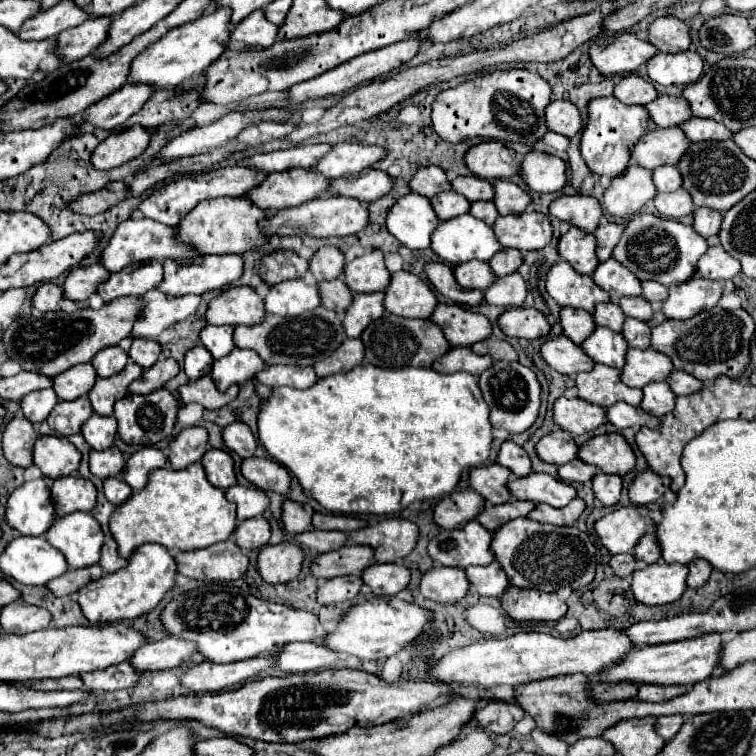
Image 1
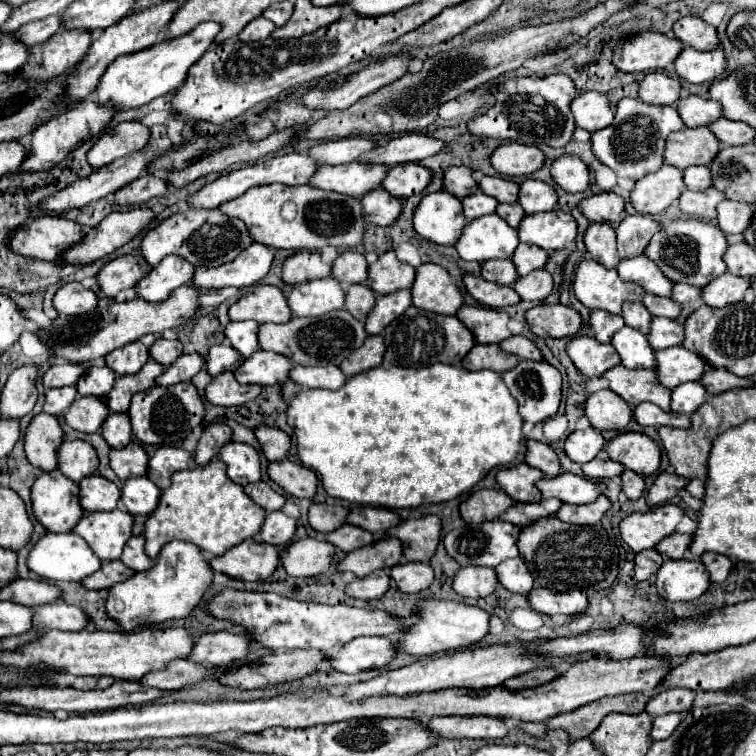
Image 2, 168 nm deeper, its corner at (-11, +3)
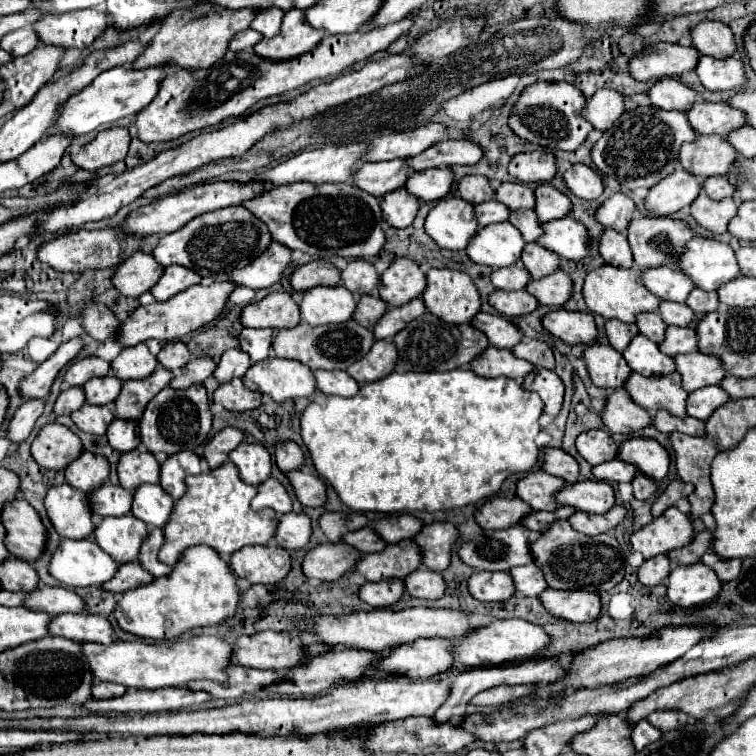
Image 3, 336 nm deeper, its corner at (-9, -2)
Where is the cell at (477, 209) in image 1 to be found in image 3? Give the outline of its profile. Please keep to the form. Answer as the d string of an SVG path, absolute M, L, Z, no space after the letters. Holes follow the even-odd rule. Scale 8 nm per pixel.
M521 209L521 211L511 211L511 217L509 217L509 223L515 225L523 239L527 243L535 243L541 235L543 235L543 229L541 229L541 221L537 219L537 213L535 211L529 211L529 209Z

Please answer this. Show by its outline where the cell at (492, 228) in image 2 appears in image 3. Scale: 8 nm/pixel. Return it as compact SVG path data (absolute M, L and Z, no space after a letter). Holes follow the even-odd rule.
M493 223L477 231L467 247L471 261L493 269L509 267L521 259L525 239L511 223Z

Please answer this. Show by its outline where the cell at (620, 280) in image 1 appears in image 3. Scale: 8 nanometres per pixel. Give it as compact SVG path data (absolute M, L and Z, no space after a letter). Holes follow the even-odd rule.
M675 267L647 269L641 277L641 283L657 297L675 303L685 303L693 291L693 281L689 281L689 277L685 277L685 273Z

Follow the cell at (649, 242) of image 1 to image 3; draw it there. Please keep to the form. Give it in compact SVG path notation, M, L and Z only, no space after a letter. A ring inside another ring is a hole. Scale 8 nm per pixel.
M695 237L689 241L685 255L681 255L679 269L705 291L719 289L741 273L733 249L705 237Z

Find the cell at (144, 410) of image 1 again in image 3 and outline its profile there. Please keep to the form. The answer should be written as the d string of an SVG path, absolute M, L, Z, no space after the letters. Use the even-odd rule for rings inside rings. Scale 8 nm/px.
M193 385L189 389L173 389L165 387L157 397L149 401L145 407L145 413L139 421L139 431L141 431L141 443L151 451L151 453L179 453L179 451L195 451L199 445L203 445L211 433L211 409L209 409L209 399L207 391L203 385Z

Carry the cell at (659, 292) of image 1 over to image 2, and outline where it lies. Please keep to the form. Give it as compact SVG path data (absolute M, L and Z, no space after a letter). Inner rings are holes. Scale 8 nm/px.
M677 282L675 284L675 290L671 292L671 300L679 302L679 304L691 304L691 300L693 300L697 304L699 302L699 292L701 292L701 288L695 288L695 286Z

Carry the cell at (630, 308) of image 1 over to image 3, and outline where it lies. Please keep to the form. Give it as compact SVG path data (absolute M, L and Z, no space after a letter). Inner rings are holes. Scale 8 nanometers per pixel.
M663 301L659 307L659 313L667 325L677 325L677 327L689 327L695 317L693 309L673 301Z

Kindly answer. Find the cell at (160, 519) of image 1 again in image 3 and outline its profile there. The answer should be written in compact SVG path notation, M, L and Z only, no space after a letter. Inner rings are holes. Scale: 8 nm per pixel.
M227 461L225 465L199 475L187 477L187 493L175 501L173 515L165 529L165 545L159 551L159 559L167 565L175 565L181 553L193 545L213 547L225 561L245 545L267 545L277 531L279 517L273 509L253 511L249 507L257 487L247 485L239 477L237 465Z

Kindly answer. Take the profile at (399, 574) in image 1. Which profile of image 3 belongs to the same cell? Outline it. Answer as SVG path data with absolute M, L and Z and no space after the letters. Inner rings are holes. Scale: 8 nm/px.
M423 567L423 569L413 571L409 577L405 577L405 587L407 587L407 593L413 597L435 601L443 597L447 583L441 573Z

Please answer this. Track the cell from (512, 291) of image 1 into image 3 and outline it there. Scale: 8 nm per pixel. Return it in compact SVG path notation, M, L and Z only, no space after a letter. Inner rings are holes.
M559 269L553 275L547 275L545 279L529 281L529 285L525 287L525 291L529 291L531 295L535 295L541 305L561 307L573 295L573 279L563 269Z

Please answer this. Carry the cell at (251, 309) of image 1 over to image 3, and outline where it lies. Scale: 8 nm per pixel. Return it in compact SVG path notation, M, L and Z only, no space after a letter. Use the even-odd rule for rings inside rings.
M269 293L259 303L251 303L241 313L243 327L273 327L285 329L295 327L301 321L299 305L291 299L289 293Z

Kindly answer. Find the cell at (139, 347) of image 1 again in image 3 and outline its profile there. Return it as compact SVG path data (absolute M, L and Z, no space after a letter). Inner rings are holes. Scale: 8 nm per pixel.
M175 341L175 343L167 343L167 345L159 351L157 359L159 359L159 363L161 363L165 369L177 371L177 369L181 369L181 367L185 367L185 365L189 363L191 353L189 353L189 349L187 349L185 343Z

